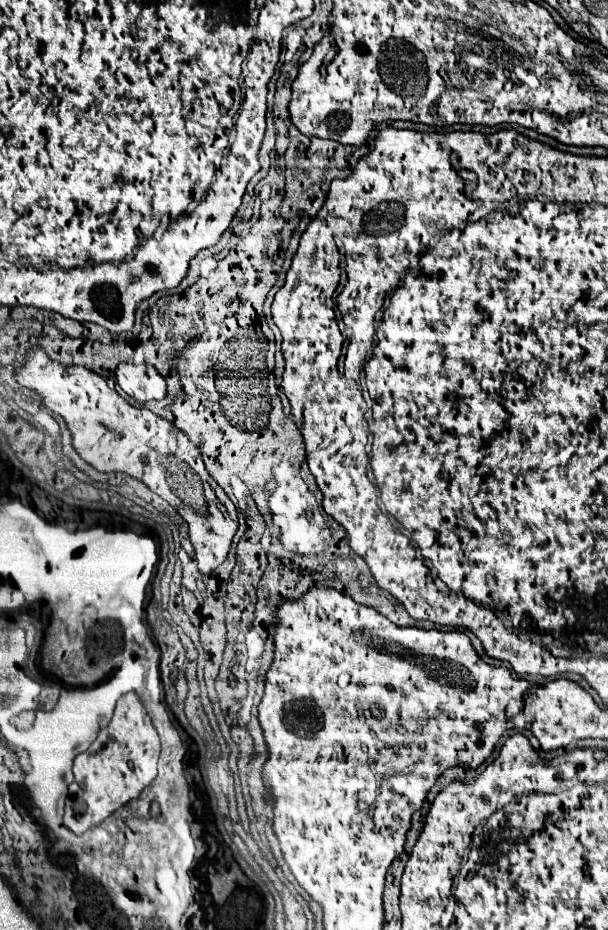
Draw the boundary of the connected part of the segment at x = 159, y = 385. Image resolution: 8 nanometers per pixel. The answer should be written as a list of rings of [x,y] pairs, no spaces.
[[[121,362],[115,368],[117,384],[135,400],[163,400],[167,394],[165,378],[151,364]]]

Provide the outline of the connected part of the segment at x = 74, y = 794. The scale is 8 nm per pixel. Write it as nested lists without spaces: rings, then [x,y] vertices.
[[[129,692],[119,698],[109,726],[99,732],[97,740],[89,746],[87,752],[75,758],[75,778],[65,800],[63,824],[75,836],[85,834],[91,826],[99,826],[107,816],[111,816],[129,800],[137,798],[143,788],[151,784],[151,780],[157,776],[157,758],[159,736],[155,726],[137,694]]]

